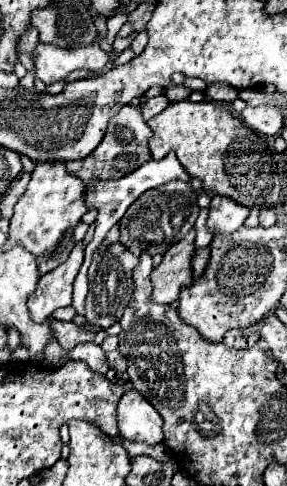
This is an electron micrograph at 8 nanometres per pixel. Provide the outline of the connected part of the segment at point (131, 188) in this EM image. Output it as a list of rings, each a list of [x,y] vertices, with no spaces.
[[[169,152],[163,160],[149,160],[149,162],[143,164],[139,170],[131,172],[129,176],[125,176],[125,178],[121,178],[121,180],[107,180],[107,182],[95,180],[95,182],[91,182],[93,188],[87,188],[87,198],[85,198],[87,202],[85,202],[85,204],[87,204],[87,208],[97,208],[97,210],[99,210],[99,220],[97,220],[97,228],[95,228],[93,240],[85,246],[84,262],[73,283],[73,299],[71,305],[76,309],[77,314],[84,315],[84,304],[89,290],[87,277],[89,264],[91,264],[91,258],[93,258],[95,250],[101,246],[103,238],[107,236],[107,232],[123,218],[123,212],[127,212],[127,208],[129,208],[143,192],[147,192],[147,190],[151,190],[151,188],[157,188],[157,186],[161,186],[161,184],[167,184],[167,182],[171,182],[171,180],[183,180],[183,182],[189,182],[189,180],[191,180],[191,176],[187,176],[185,168],[183,168],[183,166],[179,168],[179,160],[177,160],[175,152]]]

